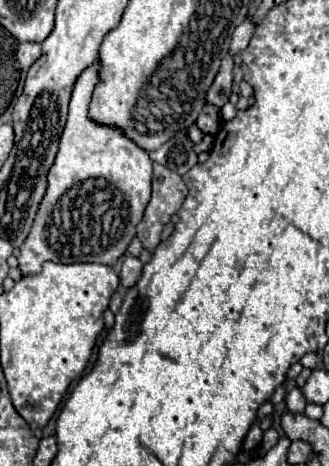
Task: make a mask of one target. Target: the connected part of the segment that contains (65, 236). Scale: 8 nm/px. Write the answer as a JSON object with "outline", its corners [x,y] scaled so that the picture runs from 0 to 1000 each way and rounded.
{"outline":[[[289,131],[222,182],[210,251],[179,303],[167,350],[143,376],[143,410],[119,436],[100,487],[58,534],[70,594],[112,590],[137,560],[343,569],[410,509],[410,487],[459,423],[465,354],[453,328],[362,273],[307,268],[271,251],[307,139]]]}

